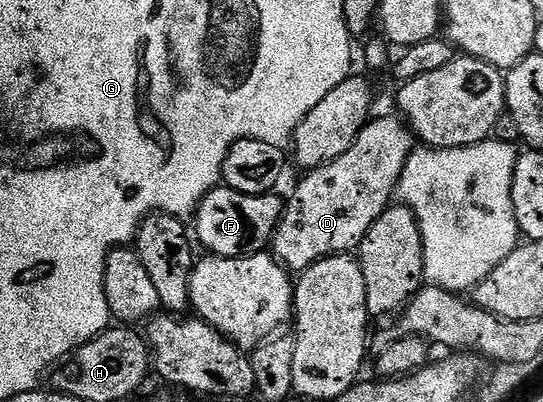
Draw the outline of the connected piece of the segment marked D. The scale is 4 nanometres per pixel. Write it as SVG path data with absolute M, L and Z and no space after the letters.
M397 115L377 118L357 134L344 155L305 173L290 198L287 197L271 239L273 255L287 269L301 272L320 258L355 251L368 228L391 203L393 192L405 175L414 137Z

